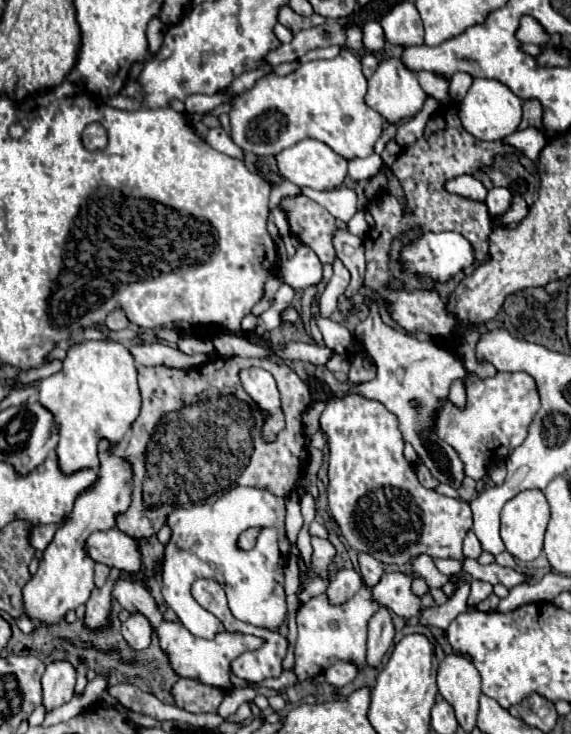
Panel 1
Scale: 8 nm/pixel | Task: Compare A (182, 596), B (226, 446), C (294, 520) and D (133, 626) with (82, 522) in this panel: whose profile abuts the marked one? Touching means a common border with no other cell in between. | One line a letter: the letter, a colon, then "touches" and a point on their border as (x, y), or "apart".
A: apart
B: touches (131, 487)
C: apart
D: apart

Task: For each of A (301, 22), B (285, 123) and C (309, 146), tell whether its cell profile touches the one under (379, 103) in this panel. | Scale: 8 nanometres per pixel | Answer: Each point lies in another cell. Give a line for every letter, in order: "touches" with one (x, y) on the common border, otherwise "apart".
A: apart
B: touches (370, 106)
C: apart

